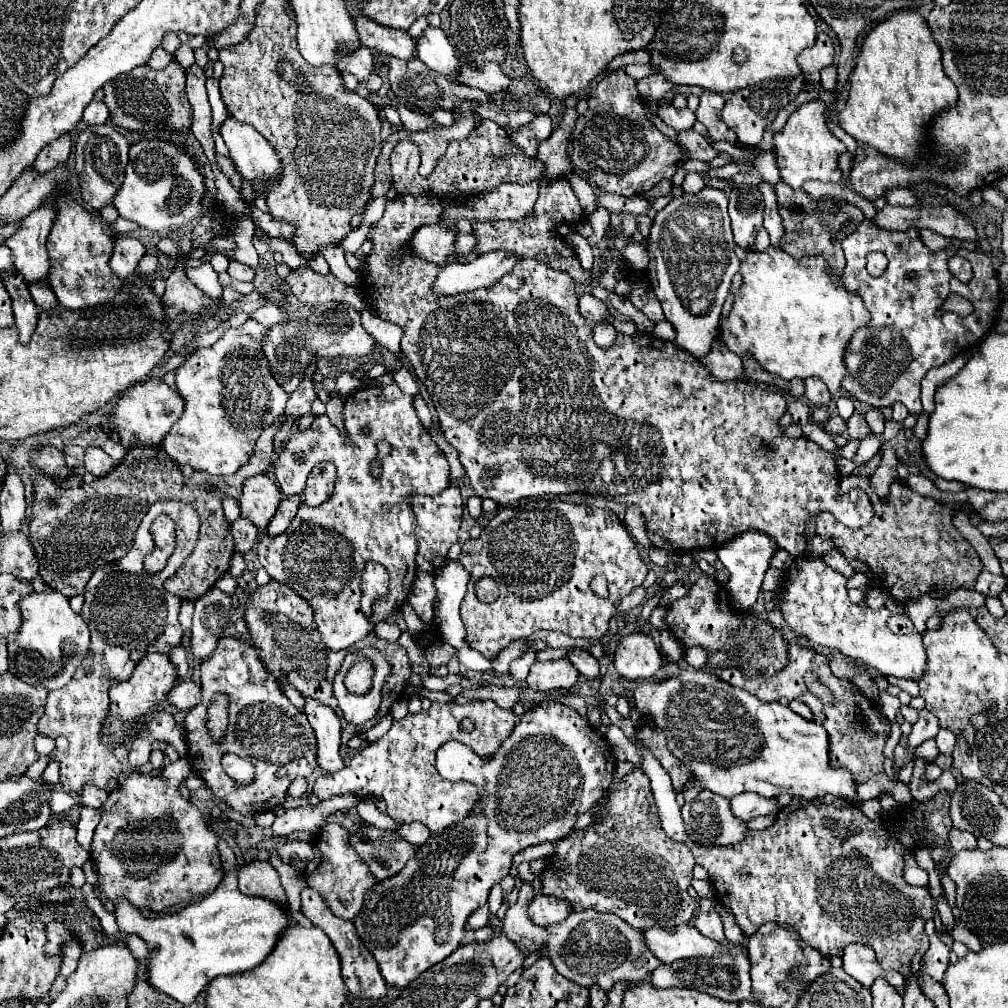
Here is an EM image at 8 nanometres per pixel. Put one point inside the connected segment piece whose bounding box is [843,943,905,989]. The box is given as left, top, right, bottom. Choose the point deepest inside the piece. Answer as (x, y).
(859, 961)

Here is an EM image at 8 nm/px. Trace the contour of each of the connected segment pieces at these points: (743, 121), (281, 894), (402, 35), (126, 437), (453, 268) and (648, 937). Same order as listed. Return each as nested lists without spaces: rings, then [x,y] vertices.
[[[781,79],[763,81],[757,85],[747,85],[733,93],[723,107],[723,121],[737,133],[737,139],[745,145],[757,145],[763,139],[765,127],[773,123],[777,113],[789,103],[789,89]]]
[[[249,863],[239,869],[239,891],[251,897],[265,897],[287,907],[287,895],[279,883],[277,871],[269,863]]]
[[[355,17],[353,23],[355,23],[361,45],[365,45],[369,49],[377,49],[385,55],[399,57],[403,61],[413,59],[415,39],[411,39],[407,31],[379,25],[377,21],[373,21],[369,17]]]
[[[147,379],[145,383],[133,385],[127,391],[123,391],[117,405],[109,413],[111,419],[103,423],[103,431],[105,433],[115,431],[125,449],[131,449],[135,445],[159,445],[159,441],[181,417],[181,413],[183,413],[183,399],[175,395],[175,389],[161,379]]]
[[[489,251],[465,261],[463,265],[447,265],[439,269],[433,289],[439,295],[455,295],[475,291],[479,287],[489,287],[495,285],[503,275],[507,275],[517,261],[519,257],[515,253]]]
[[[677,925],[677,927],[653,927],[643,929],[643,941],[647,949],[661,961],[673,963],[677,959],[689,957],[713,957],[723,949],[721,943],[703,937],[693,925]]]

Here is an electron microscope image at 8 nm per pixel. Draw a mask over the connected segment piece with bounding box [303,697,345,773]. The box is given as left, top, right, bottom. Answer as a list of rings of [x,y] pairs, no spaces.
[[[305,697],[305,715],[311,723],[311,727],[315,729],[317,735],[317,763],[321,773],[335,773],[345,767],[339,749],[341,749],[341,725],[339,725],[339,717],[337,713],[311,699]]]

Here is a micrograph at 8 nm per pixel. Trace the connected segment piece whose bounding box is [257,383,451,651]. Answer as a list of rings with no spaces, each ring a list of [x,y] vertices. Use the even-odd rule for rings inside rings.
[[[395,383],[389,387],[357,389],[347,397],[343,417],[345,435],[337,431],[327,415],[319,415],[303,433],[289,433],[285,447],[275,461],[275,483],[281,493],[301,495],[303,485],[317,463],[333,463],[337,467],[335,489],[319,507],[301,503],[289,529],[277,537],[263,535],[257,547],[259,563],[269,577],[285,583],[309,601],[315,611],[315,625],[321,633],[321,641],[333,651],[353,647],[373,631],[375,623],[385,621],[391,613],[399,611],[411,593],[417,575],[415,515],[411,513],[409,497],[411,493],[437,495],[451,485],[445,455],[421,425],[413,409],[413,397],[401,393]],[[365,427],[371,429],[369,435],[363,433]],[[379,441],[387,441],[391,453],[381,459],[381,479],[373,479],[369,467],[377,459]],[[295,451],[305,453],[303,463],[293,459]],[[367,561],[377,561],[389,571],[389,593],[373,601],[371,619],[359,609],[359,579]]]

